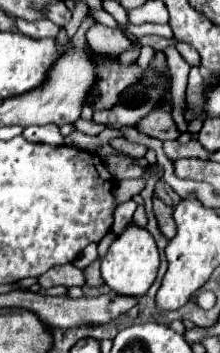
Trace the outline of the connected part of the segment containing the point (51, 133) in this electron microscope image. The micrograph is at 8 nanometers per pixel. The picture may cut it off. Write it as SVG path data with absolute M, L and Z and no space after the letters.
M56 125L28 127L28 129L24 129L22 137L30 143L48 143L48 145L62 145L62 139L64 139Z

